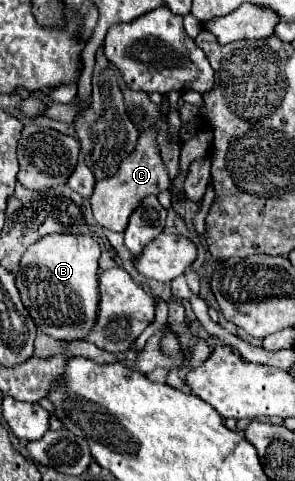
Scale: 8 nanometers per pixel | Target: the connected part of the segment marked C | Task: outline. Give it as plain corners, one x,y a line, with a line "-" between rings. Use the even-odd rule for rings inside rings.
150,128
138,138
138,146
120,164
118,174
112,176
112,178
96,182
94,194
90,196
94,218
100,226
104,226
108,230
124,232
132,212
136,210
136,204
140,204
140,200
144,200
144,196
158,196
160,190
168,190
168,188
170,188
170,180
168,180
168,172
166,172
166,168
160,160
160,154
158,154
156,130

